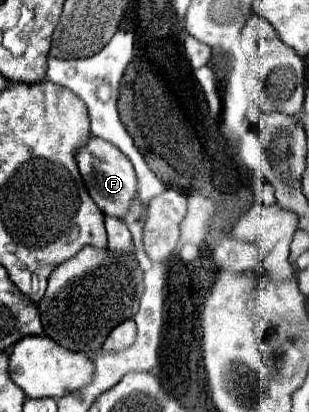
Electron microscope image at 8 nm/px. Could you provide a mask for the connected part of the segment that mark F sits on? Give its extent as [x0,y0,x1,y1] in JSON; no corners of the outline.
[75,136,137,218]

